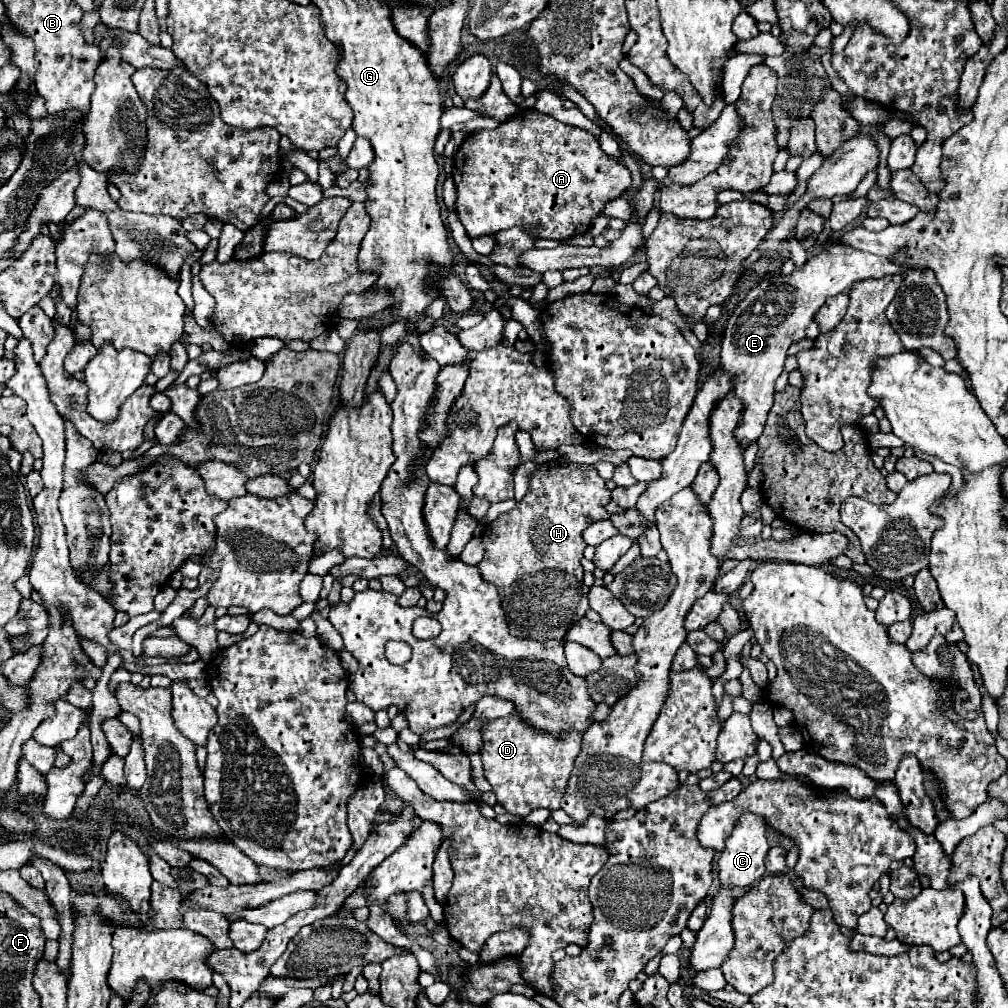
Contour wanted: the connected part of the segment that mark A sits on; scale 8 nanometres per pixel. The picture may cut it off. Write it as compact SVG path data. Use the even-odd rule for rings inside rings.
M522 110L508 122L502 122L496 130L470 132L454 154L452 178L458 192L456 214L466 228L468 238L480 238L512 226L524 226L526 230L532 230L536 238L566 240L588 232L592 218L602 214L604 206L622 196L632 184L630 170L608 158L590 132L562 124L536 110Z

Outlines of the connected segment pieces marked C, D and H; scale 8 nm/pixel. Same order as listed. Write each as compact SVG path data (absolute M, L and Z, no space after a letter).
M744 814L740 818L740 824L734 828L732 836L726 840L726 848L722 850L718 858L718 878L720 886L730 886L730 888L746 888L754 884L758 878L764 876L764 858L768 852L768 842L766 842L766 824L760 816L756 814Z
M518 712L484 722L480 756L484 778L490 782L498 804L504 806L506 812L518 816L526 816L536 808L558 810L566 790L566 780L580 752L580 740L582 736L578 732L566 732L566 736L534 732L530 724L522 724L522 720L518 720Z
M556 460L542 464L532 476L530 486L522 502L518 502L510 512L500 514L498 520L488 524L482 534L484 544L484 560L478 564L482 578L498 588L502 598L502 608L506 612L506 620L510 632L518 638L532 638L532 640L548 640L554 638L564 642L566 630L580 620L588 610L588 586L582 584L582 552L586 542L582 540L582 530L590 524L610 518L606 512L606 504L610 502L610 490L606 488L604 480L598 476L594 466L576 464L570 460Z

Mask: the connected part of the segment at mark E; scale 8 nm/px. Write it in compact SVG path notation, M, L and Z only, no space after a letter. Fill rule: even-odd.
M832 244L828 250L812 256L806 266L792 276L776 276L762 280L730 314L722 334L722 368L734 374L734 396L744 402L744 420L736 428L738 442L748 448L750 442L758 440L766 416L774 402L774 382L784 370L786 350L792 342L804 338L806 326L812 322L816 310L826 298L846 292L864 278L882 278L886 274L902 274L906 268L888 258L846 248L844 244Z

